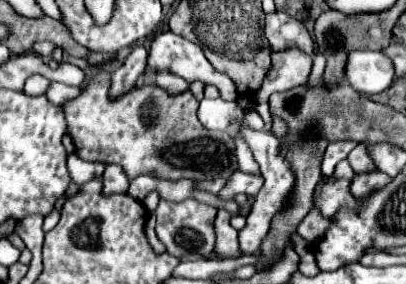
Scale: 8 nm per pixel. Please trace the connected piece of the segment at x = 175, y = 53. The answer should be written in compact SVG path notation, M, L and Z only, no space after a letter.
M171 31L159 33L159 35L153 39L151 49L149 49L149 61L147 61L145 75L153 75L153 73L157 73L157 71L161 71L161 69L175 73L175 75L183 77L183 79L189 81L189 83L191 83L191 81L211 83L211 85L215 85L215 87L221 91L221 99L225 99L225 101L235 101L235 99L237 99L237 91L235 91L233 81L231 81L227 75L215 71L215 69L211 67L211 63L205 59L203 51L201 51L193 41L187 41L187 39L183 39L183 37L177 37L177 35L171 33Z

